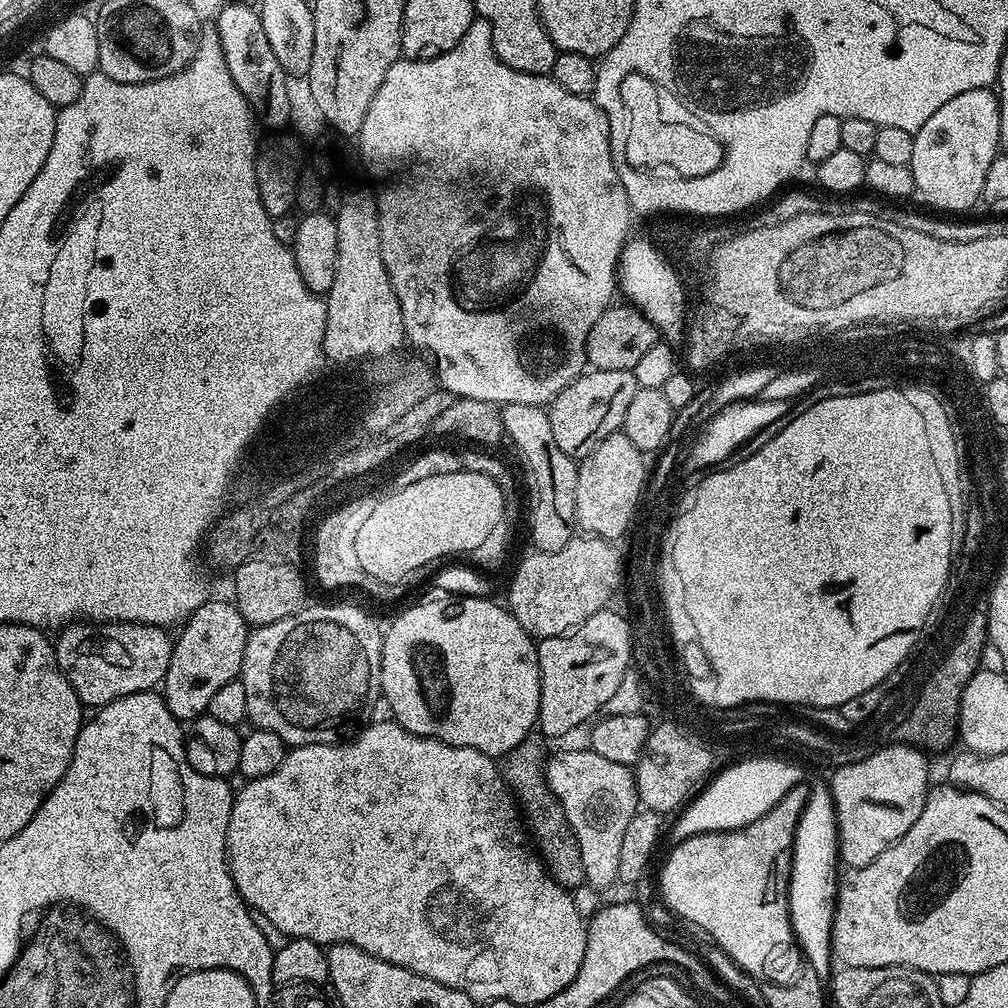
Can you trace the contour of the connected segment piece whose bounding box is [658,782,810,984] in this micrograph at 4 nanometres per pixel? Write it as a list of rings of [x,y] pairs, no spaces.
[[[807,783],[794,786],[782,802],[745,828],[734,832],[707,832],[679,841],[660,872],[658,892],[668,892],[668,900],[672,900],[684,916],[692,916],[692,920],[704,924],[704,928],[708,928],[708,932],[712,932],[712,936],[716,936],[716,940],[720,940],[720,944],[744,964],[749,977],[756,979],[757,976],[760,982],[791,984],[802,972],[800,946],[796,943],[792,920],[788,916],[788,878],[792,875],[792,842],[809,791]]]

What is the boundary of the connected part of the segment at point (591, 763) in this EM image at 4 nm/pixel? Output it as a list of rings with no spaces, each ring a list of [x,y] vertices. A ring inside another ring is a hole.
[[[584,748],[577,752],[560,752],[557,756],[555,753],[544,769],[544,777],[558,802],[562,802],[562,810],[566,810],[566,818],[578,838],[578,846],[582,846],[582,862],[588,866],[588,876],[618,874],[622,837],[626,834],[626,826],[630,826],[630,818],[634,818],[638,810],[636,778],[629,765],[610,762],[610,758],[602,758],[602,754]]]

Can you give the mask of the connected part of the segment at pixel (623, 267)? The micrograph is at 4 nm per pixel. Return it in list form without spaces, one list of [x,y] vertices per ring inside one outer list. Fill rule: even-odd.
[[[636,236],[629,237],[620,251],[617,287],[621,295],[624,294],[624,298],[655,326],[659,337],[678,348],[686,340],[688,294],[685,284],[683,286],[677,272],[658,248],[660,246],[652,242]]]

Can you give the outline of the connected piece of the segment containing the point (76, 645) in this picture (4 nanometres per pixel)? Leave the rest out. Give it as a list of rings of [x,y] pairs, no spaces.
[[[74,622],[60,634],[54,640],[58,666],[70,686],[74,686],[81,705],[92,710],[99,710],[131,692],[155,689],[170,666],[173,637],[168,637],[169,633],[155,624],[104,622],[96,627],[88,622]]]

